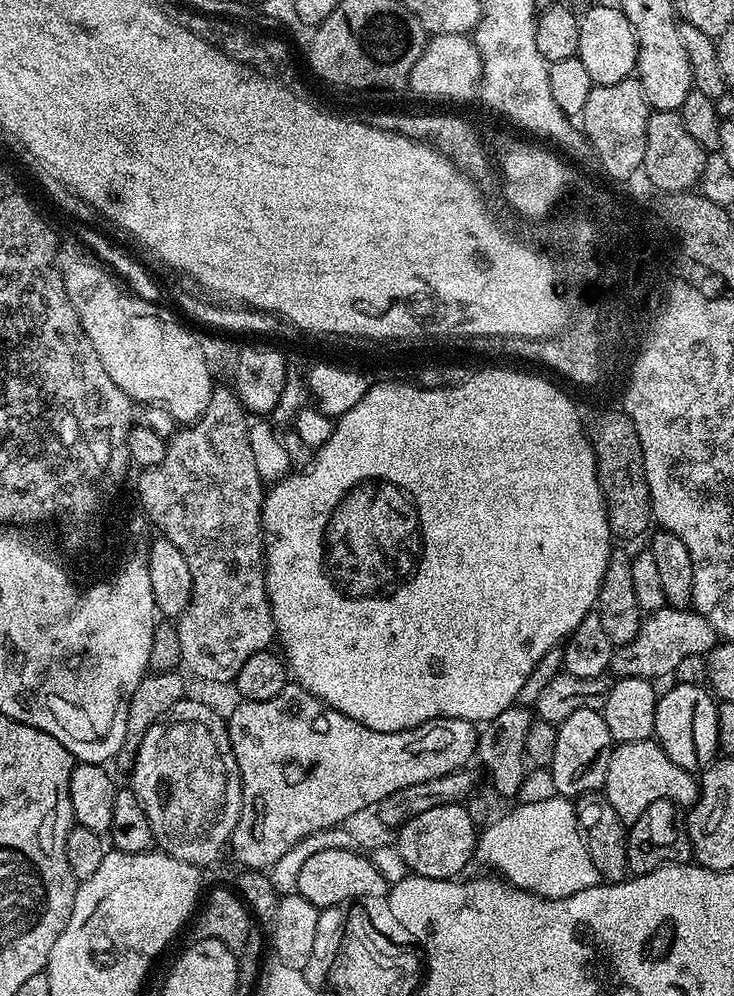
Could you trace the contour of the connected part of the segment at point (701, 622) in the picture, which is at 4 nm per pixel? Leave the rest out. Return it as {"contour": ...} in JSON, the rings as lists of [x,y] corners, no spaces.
{"contour":[[[659,608],[656,612],[647,613],[641,619],[638,634],[630,642],[619,645],[612,653],[611,671],[617,677],[633,676],[653,682],[659,676],[671,677],[675,673],[678,662],[691,656],[707,657],[716,647],[718,637],[714,626],[702,618],[702,614],[687,608]]]}

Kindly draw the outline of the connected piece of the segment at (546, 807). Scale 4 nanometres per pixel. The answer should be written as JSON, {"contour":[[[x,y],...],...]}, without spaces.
{"contour":[[[551,795],[532,800],[529,804],[520,804],[510,809],[505,816],[498,817],[485,832],[483,829],[476,838],[474,857],[477,865],[485,864],[488,867],[485,869],[499,874],[515,888],[544,896],[547,900],[570,898],[570,894],[578,894],[578,890],[590,890],[590,886],[601,883],[598,870],[594,870],[594,862],[590,859],[584,833],[580,831],[580,823],[576,820],[576,804],[567,796]]]}

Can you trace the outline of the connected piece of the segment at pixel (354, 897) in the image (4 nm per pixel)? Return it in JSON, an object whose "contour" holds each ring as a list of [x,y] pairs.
{"contour":[[[351,848],[342,850],[322,850],[318,854],[310,854],[310,859],[302,865],[298,873],[296,892],[306,898],[315,908],[335,908],[349,902],[367,902],[387,897],[390,885],[378,874],[371,859],[367,855],[359,856],[359,851]]]}

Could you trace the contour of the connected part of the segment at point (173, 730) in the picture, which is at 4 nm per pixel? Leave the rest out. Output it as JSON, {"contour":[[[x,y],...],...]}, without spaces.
{"contour":[[[179,700],[157,724],[144,732],[130,775],[130,787],[150,822],[152,839],[159,851],[197,866],[212,864],[223,852],[225,855],[242,806],[242,782],[223,715],[219,716],[200,700]]]}

